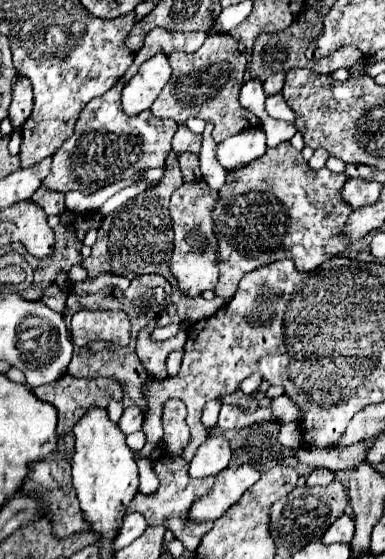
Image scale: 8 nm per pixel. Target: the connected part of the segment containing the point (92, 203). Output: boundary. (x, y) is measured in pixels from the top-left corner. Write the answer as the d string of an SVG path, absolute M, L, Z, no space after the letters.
M143 172L135 174L135 176L129 178L129 180L121 180L121 182L109 184L109 186L93 192L91 196L85 196L85 194L81 194L81 192L67 192L67 194L65 194L65 206L67 206L69 212L85 212L85 210L93 212L93 210L101 208L107 198L111 198L113 194L117 194L121 188L131 186L131 184L137 182L137 178L141 178L141 176L143 176Z

